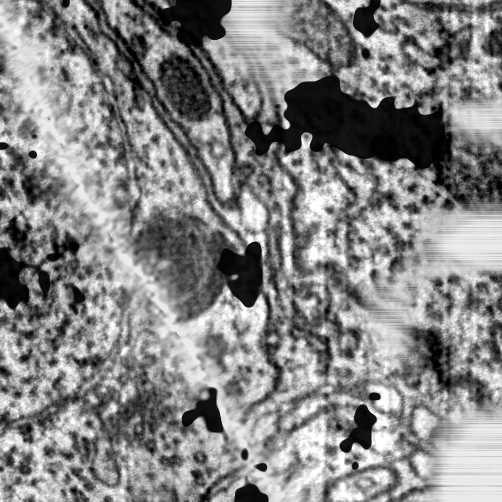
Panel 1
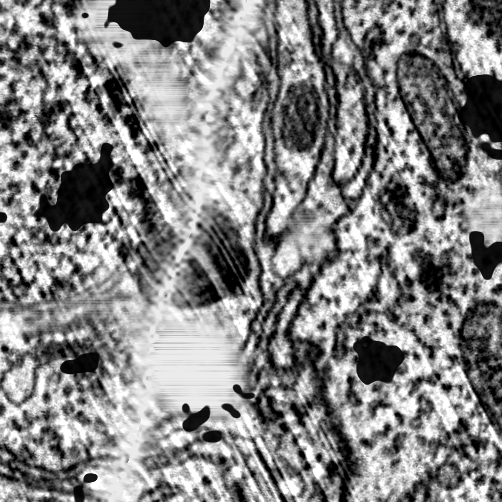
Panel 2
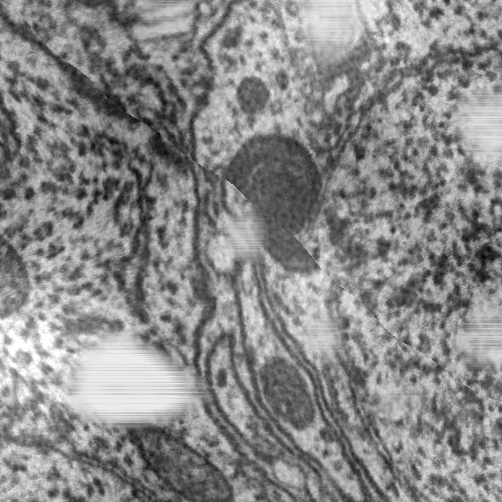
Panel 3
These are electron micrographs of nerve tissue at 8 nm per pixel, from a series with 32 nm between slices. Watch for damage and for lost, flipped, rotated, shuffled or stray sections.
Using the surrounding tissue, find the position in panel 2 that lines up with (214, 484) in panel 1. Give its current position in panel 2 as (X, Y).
(99, 458)

